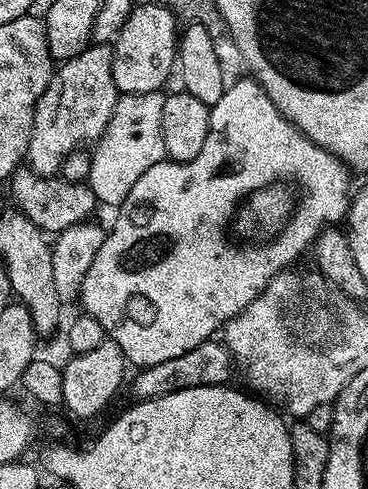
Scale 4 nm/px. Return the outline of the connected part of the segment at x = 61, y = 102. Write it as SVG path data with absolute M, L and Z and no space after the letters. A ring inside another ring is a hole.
M93 43L79 57L64 60L54 70L53 80L33 108L33 128L27 165L42 177L58 174L63 161L77 148L97 143L108 127L116 109L119 92L111 73L113 48L107 43Z

